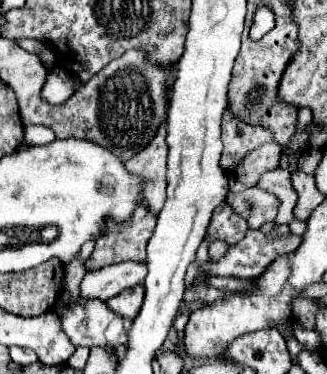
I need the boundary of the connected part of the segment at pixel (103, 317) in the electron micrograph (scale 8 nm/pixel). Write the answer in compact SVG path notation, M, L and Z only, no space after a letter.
M78 297L70 307L62 305L58 315L64 333L76 347L114 347L128 339L124 319L114 315L104 301Z

